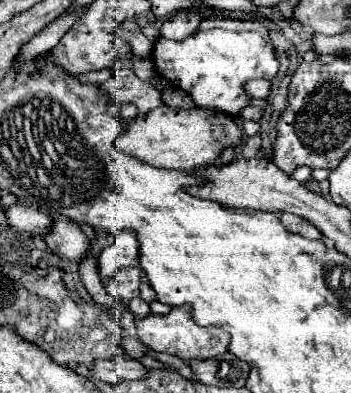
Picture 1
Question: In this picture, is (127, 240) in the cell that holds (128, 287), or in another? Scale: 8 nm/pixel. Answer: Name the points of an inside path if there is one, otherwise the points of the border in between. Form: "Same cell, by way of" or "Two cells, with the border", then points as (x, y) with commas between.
Two cells, with the border (103, 280), (111, 278), (111, 276), (115, 276), (115, 274), (117, 274), (117, 272), (120, 272), (123, 268), (139, 266)

